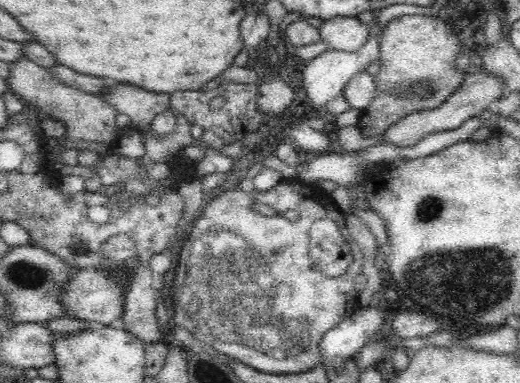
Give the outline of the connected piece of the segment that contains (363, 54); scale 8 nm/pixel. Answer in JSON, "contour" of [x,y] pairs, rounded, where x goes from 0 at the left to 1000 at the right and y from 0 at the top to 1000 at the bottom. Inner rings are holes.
{"contour":[[[721,52],[721,81],[708,94],[706,110],[687,133],[662,136],[631,128],[587,164],[581,180],[581,214],[602,285],[621,282],[633,264],[650,253],[681,196],[694,191],[712,164],[725,162],[729,154],[731,81],[733,63]]]}

